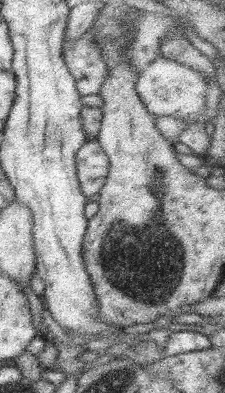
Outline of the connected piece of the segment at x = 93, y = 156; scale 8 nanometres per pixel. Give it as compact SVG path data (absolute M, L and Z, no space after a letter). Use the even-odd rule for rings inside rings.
M89 137L77 150L76 175L81 193L88 198L96 194L104 184L109 170L109 161L102 147L94 137Z

